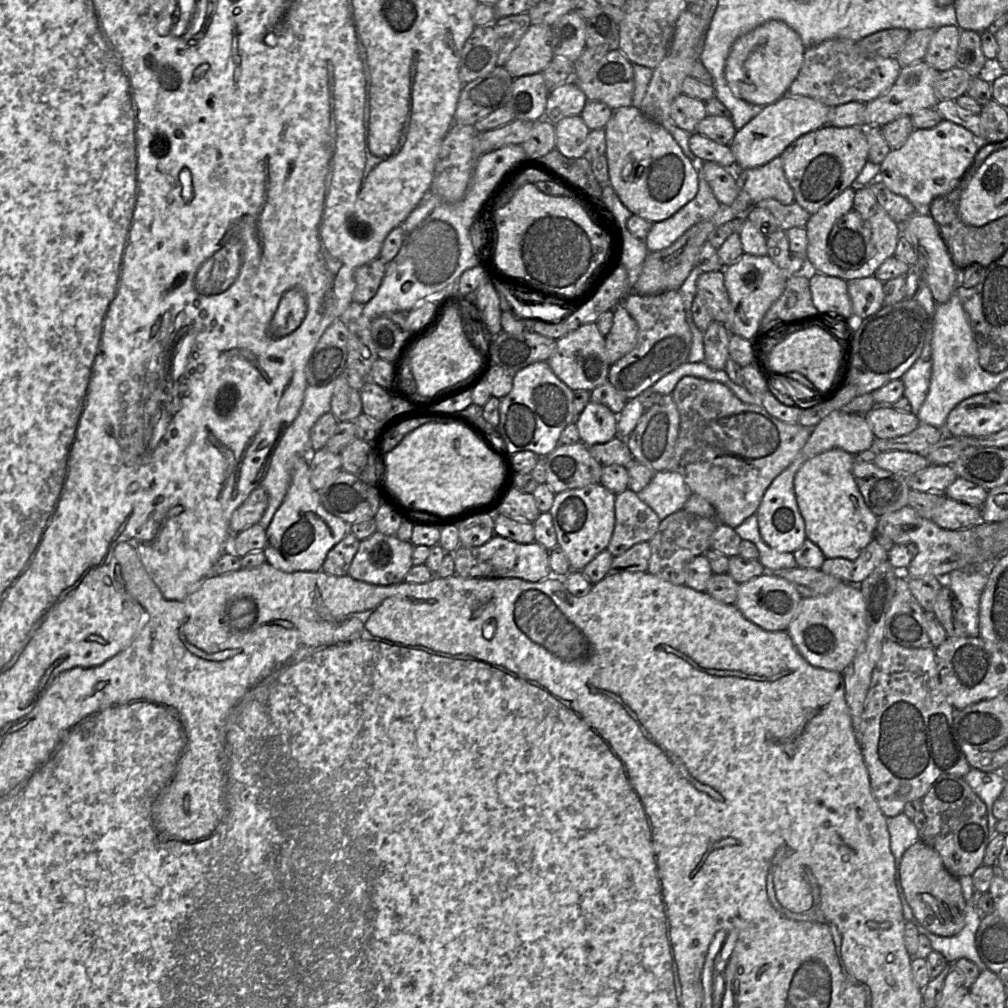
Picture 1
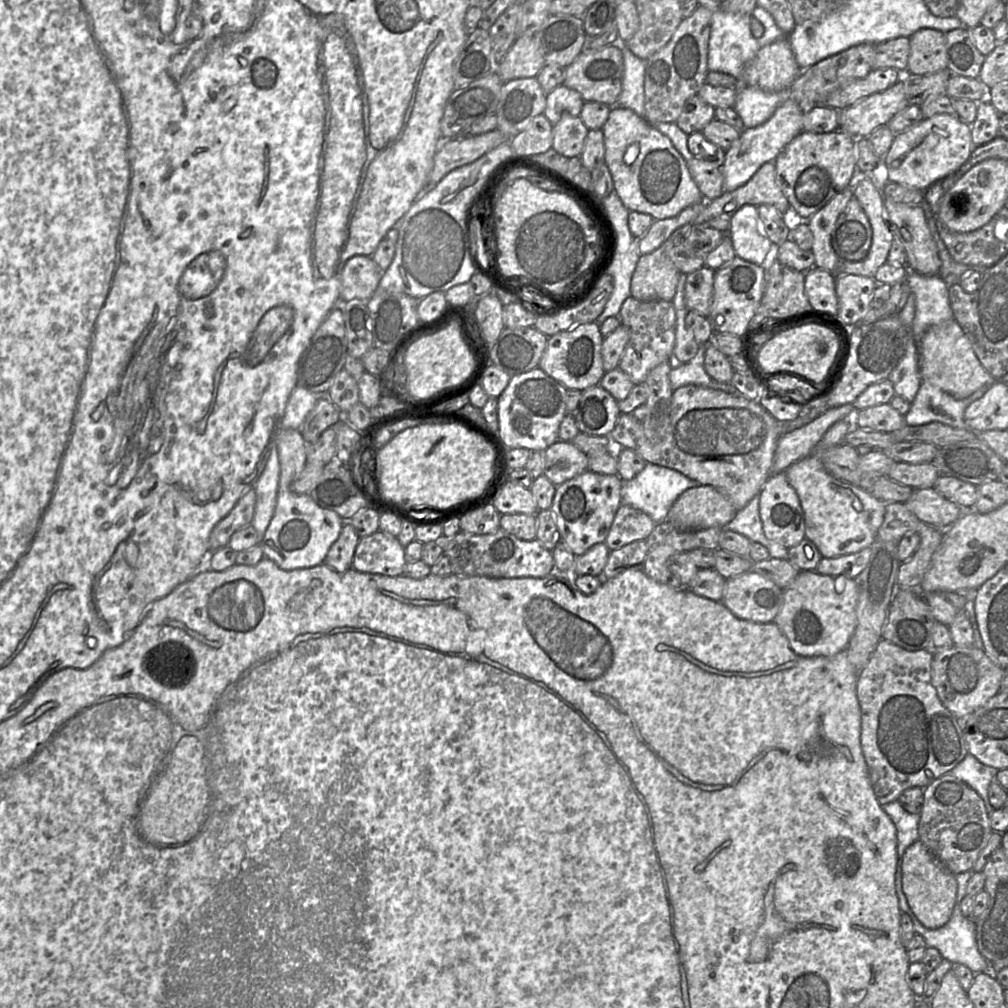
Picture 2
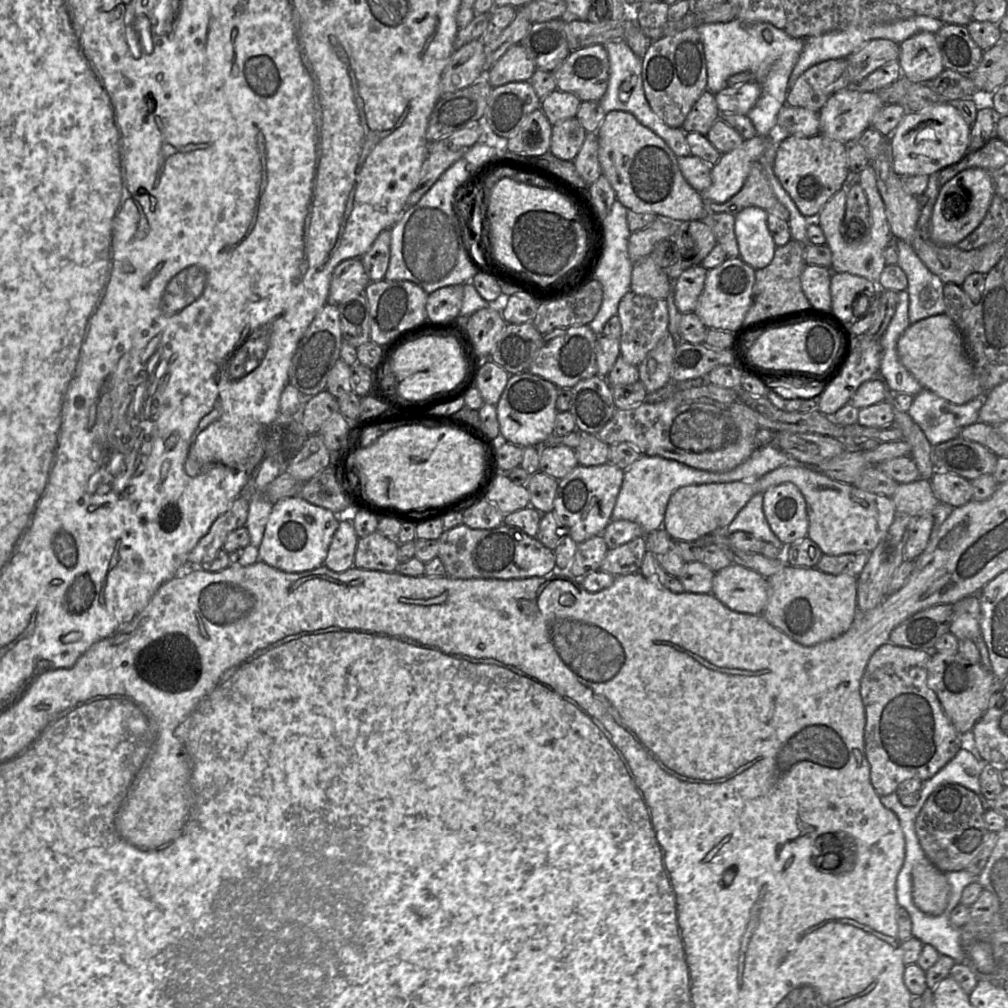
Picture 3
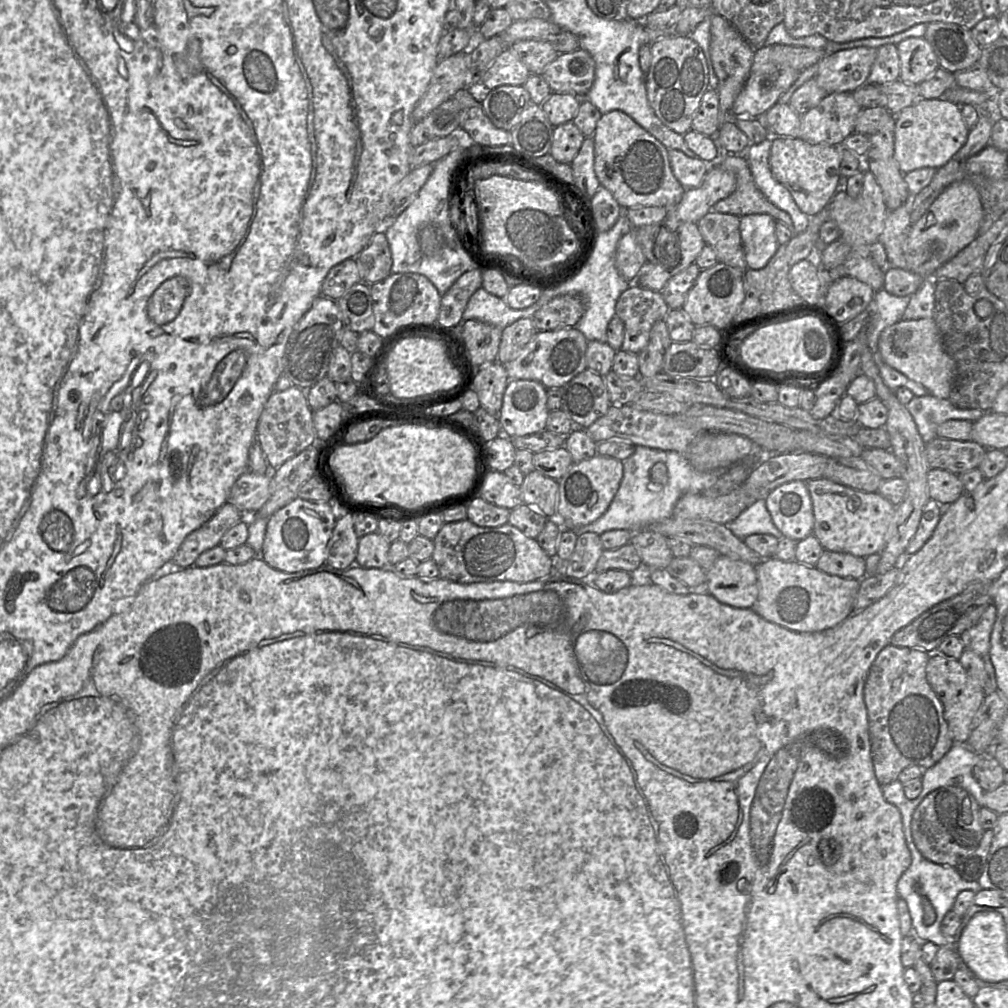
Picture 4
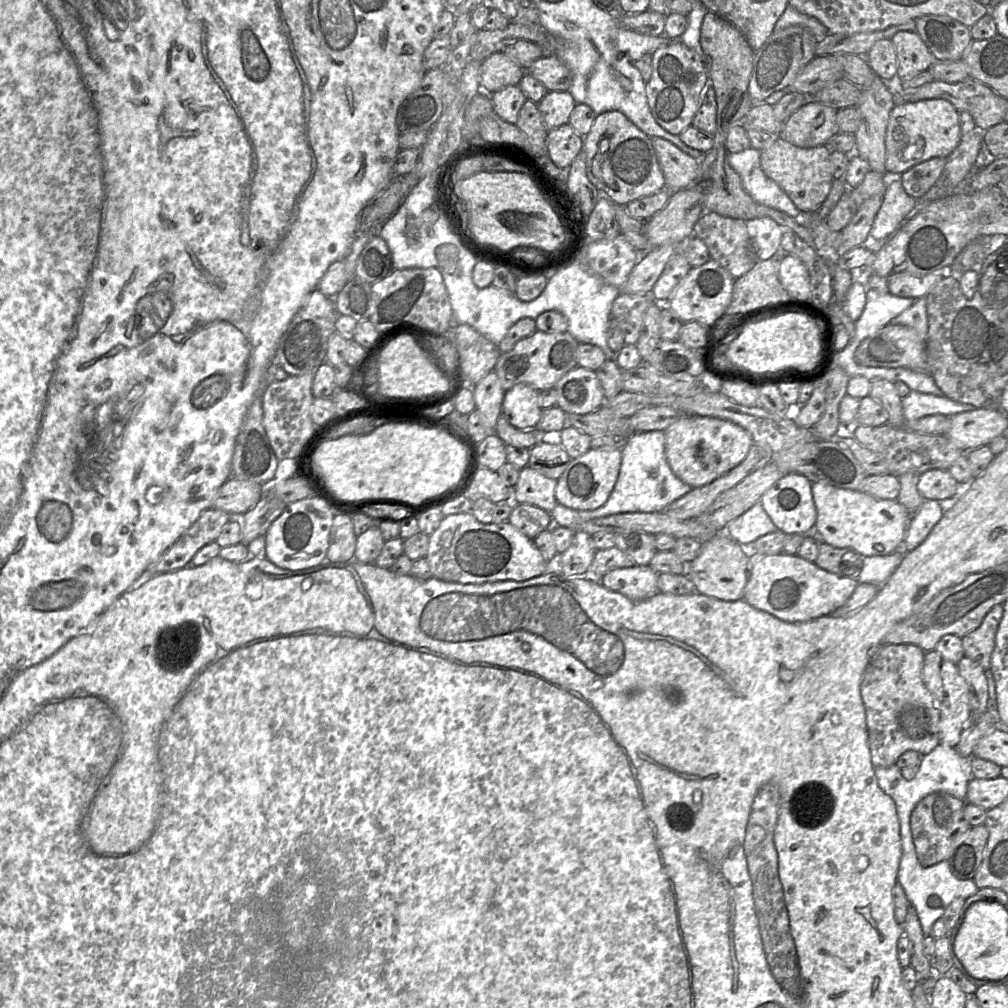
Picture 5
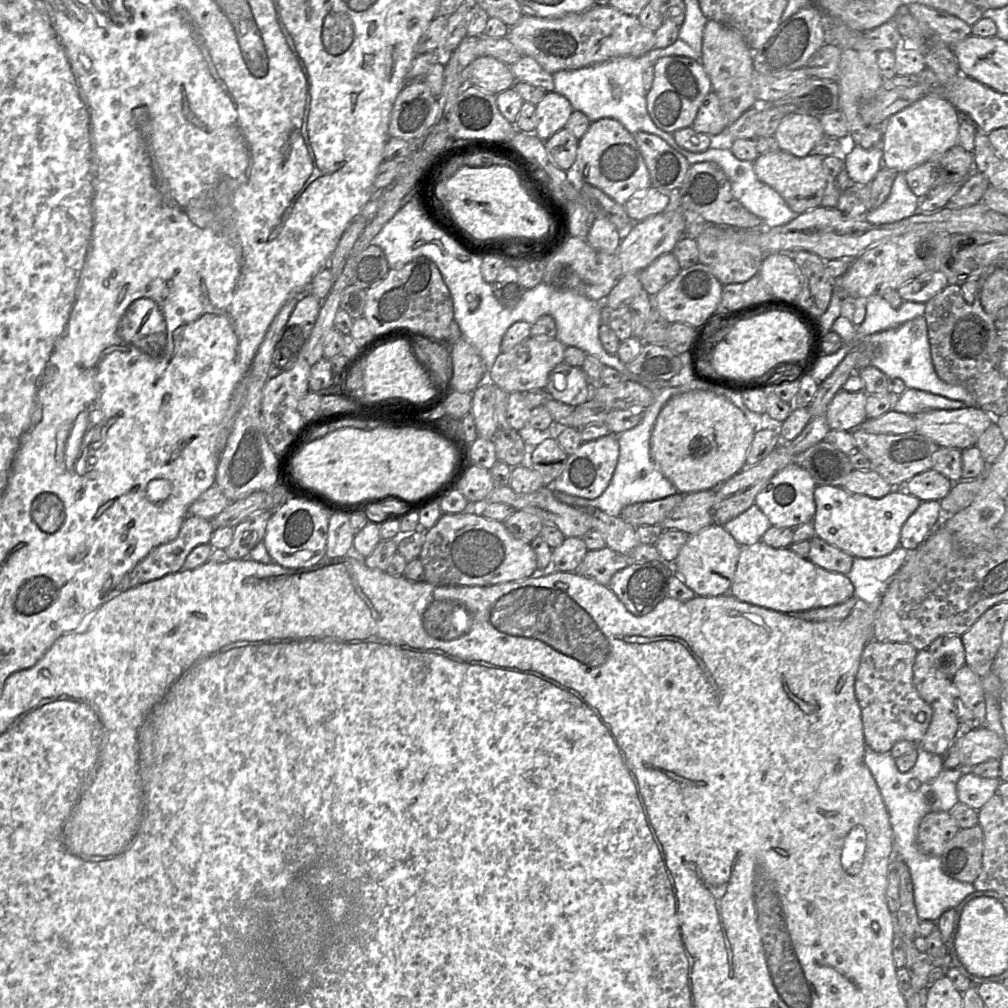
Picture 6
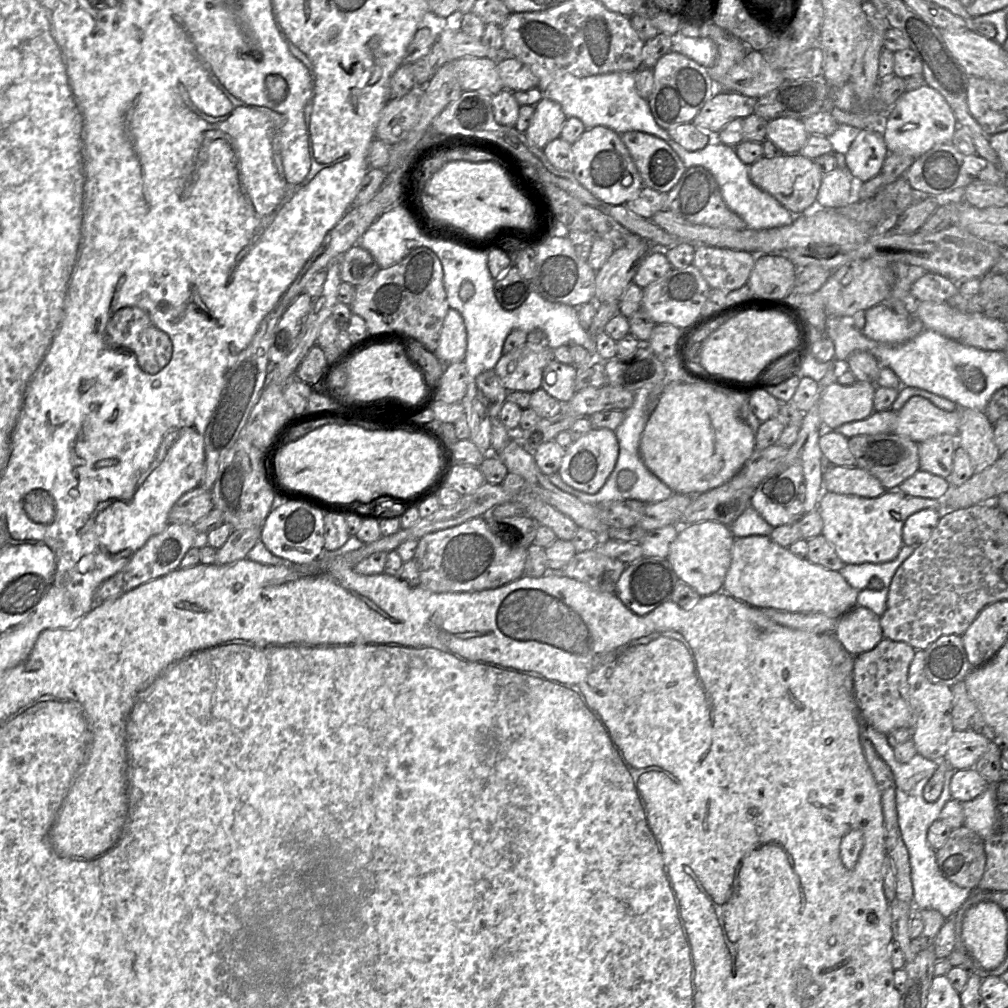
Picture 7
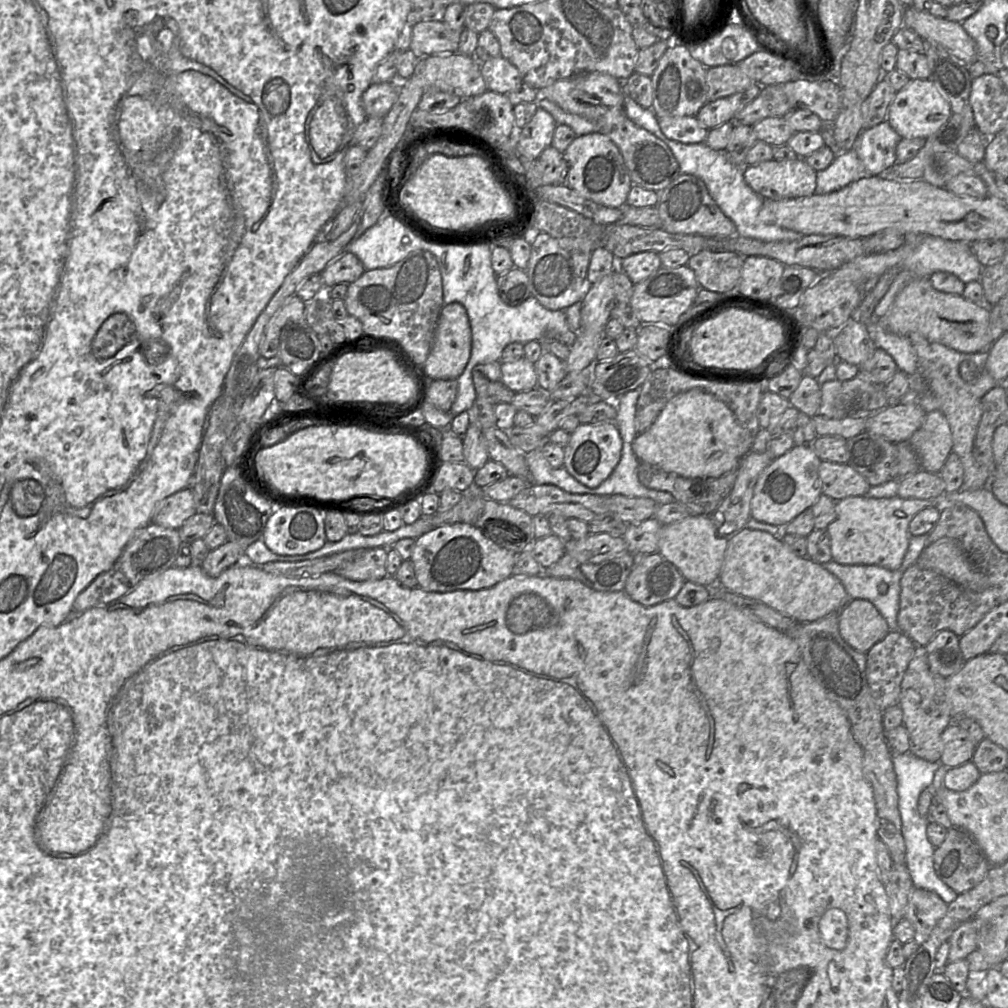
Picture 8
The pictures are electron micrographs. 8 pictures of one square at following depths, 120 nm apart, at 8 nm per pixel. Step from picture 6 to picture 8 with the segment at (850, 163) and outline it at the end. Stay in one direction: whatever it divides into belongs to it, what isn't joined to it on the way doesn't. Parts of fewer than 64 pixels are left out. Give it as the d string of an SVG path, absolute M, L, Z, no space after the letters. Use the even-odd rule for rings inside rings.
M887 120L863 130L856 139L853 150L869 176L878 176L896 161L896 146L902 138Z

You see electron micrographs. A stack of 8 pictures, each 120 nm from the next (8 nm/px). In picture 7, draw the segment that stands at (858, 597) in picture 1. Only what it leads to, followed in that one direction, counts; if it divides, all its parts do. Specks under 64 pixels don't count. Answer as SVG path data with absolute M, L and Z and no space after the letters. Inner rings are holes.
M759 535L735 538L730 568L721 592L757 609L773 608L793 613L824 614L833 619L838 619L857 605L857 590L849 585L839 571L813 564L806 557L797 557L770 537Z

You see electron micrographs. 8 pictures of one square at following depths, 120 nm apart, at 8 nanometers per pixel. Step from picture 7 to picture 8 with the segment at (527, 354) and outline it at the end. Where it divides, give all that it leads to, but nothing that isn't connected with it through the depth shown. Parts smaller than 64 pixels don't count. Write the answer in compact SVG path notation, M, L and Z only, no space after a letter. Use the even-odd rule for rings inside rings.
M521 357L514 361L501 362L502 383L514 393L537 387L535 364Z

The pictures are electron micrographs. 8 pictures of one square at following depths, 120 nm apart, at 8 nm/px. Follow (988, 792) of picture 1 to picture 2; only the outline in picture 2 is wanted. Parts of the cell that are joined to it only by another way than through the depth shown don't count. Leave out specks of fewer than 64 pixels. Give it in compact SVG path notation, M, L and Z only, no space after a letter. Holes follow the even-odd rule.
M967 753L964 759L956 765L949 773L966 783L975 790L982 798L988 815L993 812L993 808L988 799L988 788L995 775L997 769L982 764L972 754Z

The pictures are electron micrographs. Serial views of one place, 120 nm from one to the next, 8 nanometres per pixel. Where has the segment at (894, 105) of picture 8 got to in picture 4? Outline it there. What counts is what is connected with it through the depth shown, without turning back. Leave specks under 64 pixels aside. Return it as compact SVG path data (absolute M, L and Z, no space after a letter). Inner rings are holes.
M920 98L896 115L894 157L903 174L913 170L940 168L952 160L966 143L969 133L960 105L946 99Z

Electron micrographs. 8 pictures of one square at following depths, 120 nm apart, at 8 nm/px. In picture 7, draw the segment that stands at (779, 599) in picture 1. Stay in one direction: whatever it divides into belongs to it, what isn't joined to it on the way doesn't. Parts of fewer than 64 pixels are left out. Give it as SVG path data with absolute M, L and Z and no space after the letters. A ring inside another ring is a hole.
M702 521L680 525L676 539L671 543L667 556L678 579L690 586L701 597L723 590L726 574L730 568L732 546L735 537L728 526L714 521Z

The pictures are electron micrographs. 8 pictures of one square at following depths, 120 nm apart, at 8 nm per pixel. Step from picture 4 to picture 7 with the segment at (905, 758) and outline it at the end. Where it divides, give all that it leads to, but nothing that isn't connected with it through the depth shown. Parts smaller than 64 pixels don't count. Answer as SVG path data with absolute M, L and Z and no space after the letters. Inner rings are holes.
M883 638L873 649L855 656L854 697L867 726L888 735L898 728L912 728L914 714L909 701L908 670L915 649L903 641Z

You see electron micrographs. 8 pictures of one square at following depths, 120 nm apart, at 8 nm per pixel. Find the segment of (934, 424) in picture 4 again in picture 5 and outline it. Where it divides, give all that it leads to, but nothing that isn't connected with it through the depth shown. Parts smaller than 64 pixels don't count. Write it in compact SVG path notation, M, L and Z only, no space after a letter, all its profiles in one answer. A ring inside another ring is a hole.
M913 390L902 398L902 408L906 422L912 422L930 415L951 417L961 412L977 409L974 405L962 404L945 396L924 394Z

